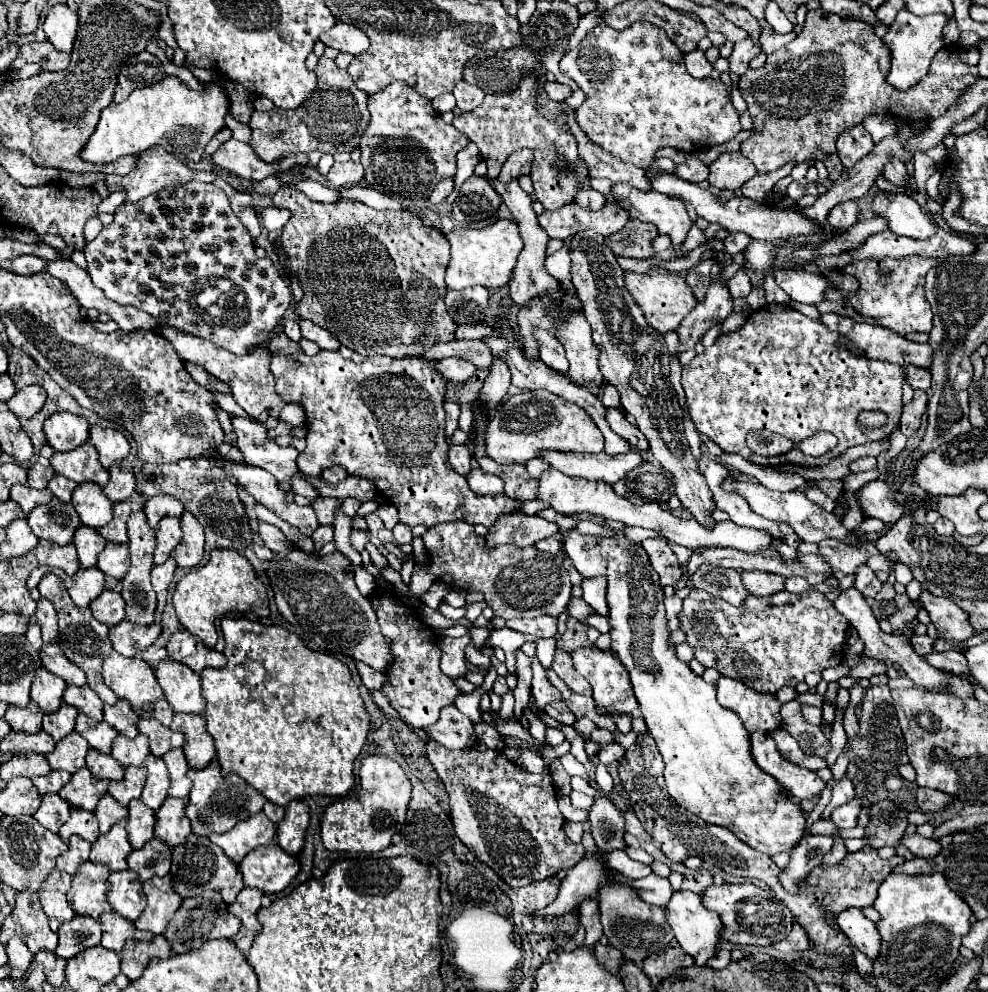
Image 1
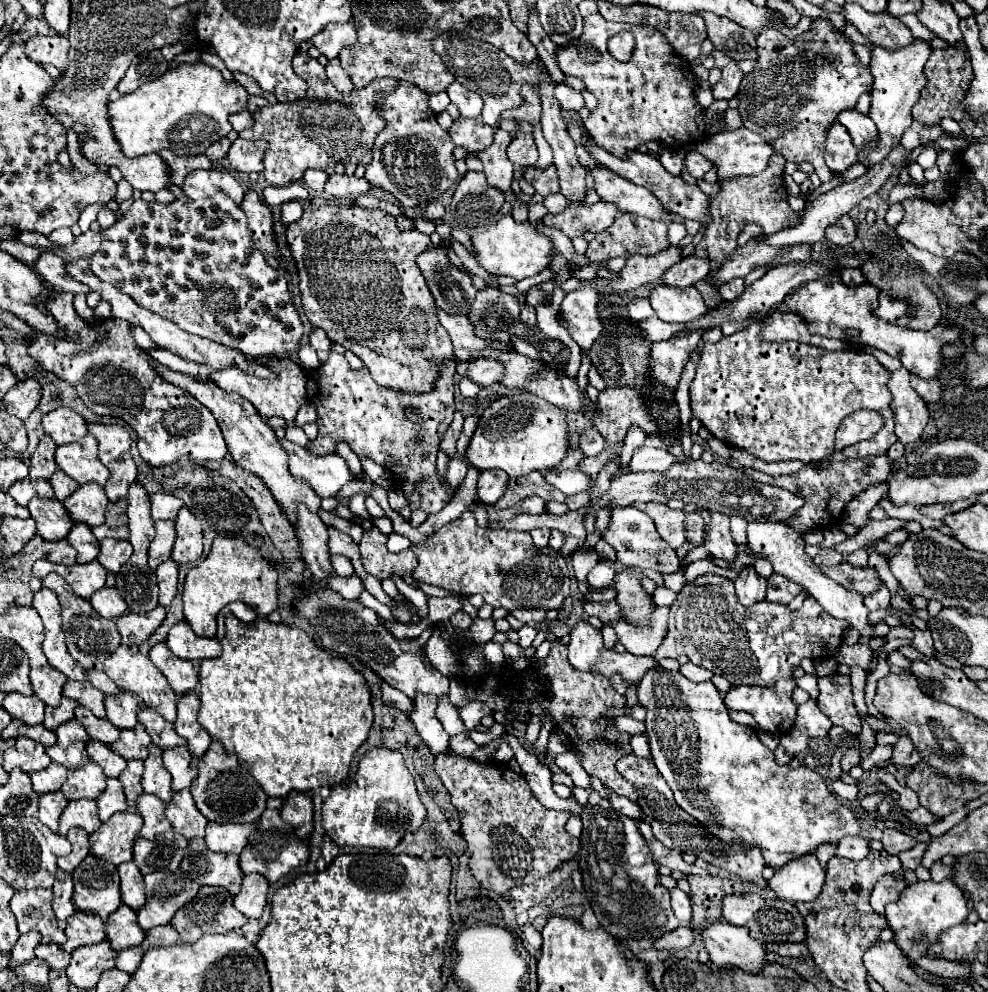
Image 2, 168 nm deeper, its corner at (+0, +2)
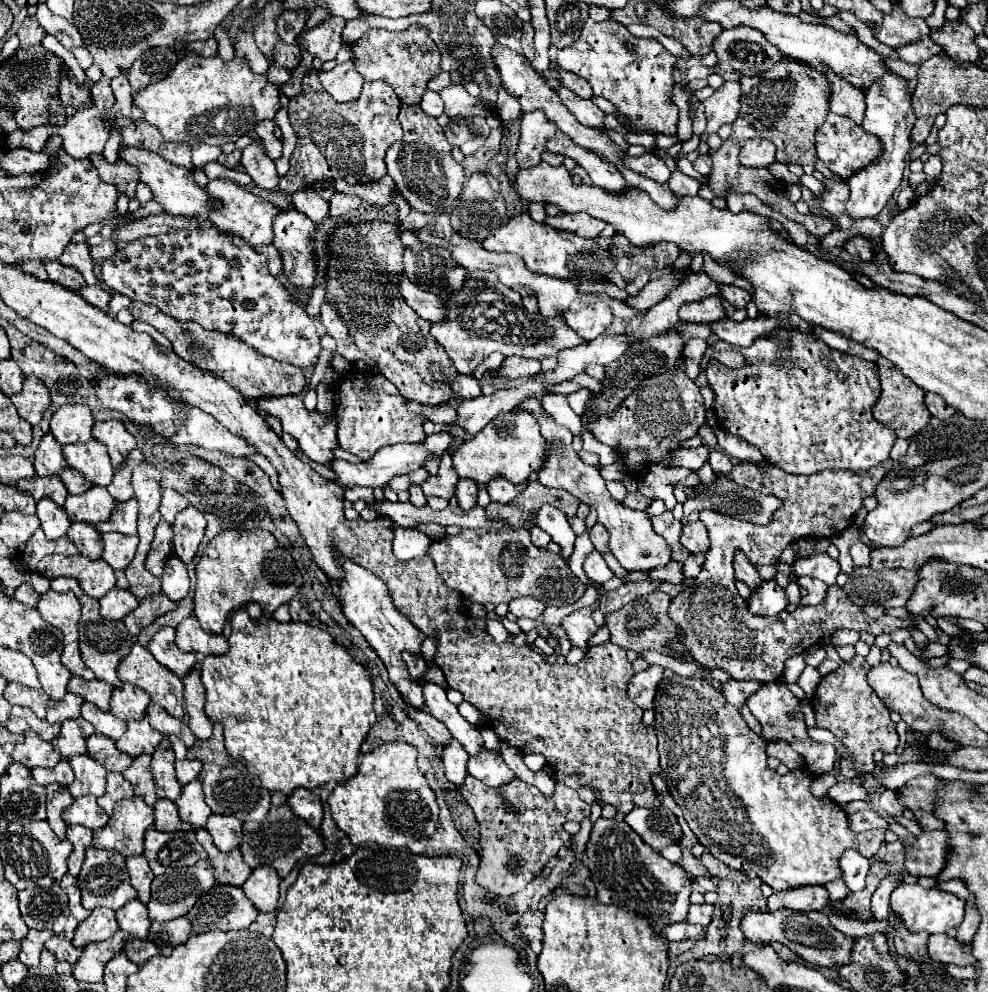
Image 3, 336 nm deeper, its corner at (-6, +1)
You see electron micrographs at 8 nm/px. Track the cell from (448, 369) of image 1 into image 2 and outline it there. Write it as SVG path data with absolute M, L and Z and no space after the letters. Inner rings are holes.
M478 358L468 368L468 378L480 386L498 384L502 380L502 376L504 376L504 366L492 358Z

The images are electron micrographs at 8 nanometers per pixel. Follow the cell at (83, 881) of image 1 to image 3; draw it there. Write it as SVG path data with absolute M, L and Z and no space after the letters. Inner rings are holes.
M90 847L86 851L86 861L82 865L82 871L78 875L78 885L82 891L82 907L84 909L96 909L96 907L108 907L108 909L120 909L122 905L126 905L128 901L136 899L136 891L130 885L130 877L128 877L128 869L126 869L126 861L120 853L110 853L110 851L102 851L96 847Z

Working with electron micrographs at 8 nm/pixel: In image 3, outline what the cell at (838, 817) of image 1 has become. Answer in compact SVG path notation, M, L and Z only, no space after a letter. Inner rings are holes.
M850 849L840 857L842 881L850 887L850 891L864 889L868 867L870 867L870 859L862 857L856 849Z

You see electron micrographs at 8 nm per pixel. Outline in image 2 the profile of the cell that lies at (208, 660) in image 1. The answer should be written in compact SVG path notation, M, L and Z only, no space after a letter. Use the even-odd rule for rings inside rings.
M184 620L170 628L166 644L176 656L192 660L192 662L200 662L204 658L216 658L222 654L222 646L216 638L196 636L194 630Z

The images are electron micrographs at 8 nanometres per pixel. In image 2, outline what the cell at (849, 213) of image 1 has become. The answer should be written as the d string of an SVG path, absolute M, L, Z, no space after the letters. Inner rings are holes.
M844 216L844 220L840 220L836 226L828 228L828 232L826 232L826 240L836 246L848 246L854 238L856 238L856 226L848 216Z

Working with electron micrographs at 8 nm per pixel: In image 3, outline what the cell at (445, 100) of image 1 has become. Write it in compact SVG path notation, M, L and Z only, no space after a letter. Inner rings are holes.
M426 91L422 95L422 101L420 101L420 107L426 109L426 113L430 117L440 117L444 113L444 101L442 97L436 93L436 91Z

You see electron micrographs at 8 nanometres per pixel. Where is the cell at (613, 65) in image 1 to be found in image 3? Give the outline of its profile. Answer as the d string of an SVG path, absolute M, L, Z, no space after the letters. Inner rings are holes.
M588 19L580 39L572 47L560 49L556 61L562 69L586 79L594 95L608 99L616 107L626 133L662 133L670 137L676 135L678 107L672 103L676 57L670 55L660 41L632 37L624 25L612 19L606 19L602 23ZM626 43L632 43L634 49L630 51Z

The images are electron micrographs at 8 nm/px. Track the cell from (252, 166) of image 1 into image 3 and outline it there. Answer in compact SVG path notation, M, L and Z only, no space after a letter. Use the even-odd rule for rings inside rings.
M252 139L250 145L242 149L242 167L262 189L278 187L278 173L274 161L270 161L262 139Z

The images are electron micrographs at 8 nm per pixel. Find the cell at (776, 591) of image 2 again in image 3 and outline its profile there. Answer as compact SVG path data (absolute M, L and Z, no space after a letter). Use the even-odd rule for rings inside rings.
M798 577L796 583L808 591L804 597L800 597L800 605L818 605L818 601L824 599L828 589L824 581L818 581L814 577Z

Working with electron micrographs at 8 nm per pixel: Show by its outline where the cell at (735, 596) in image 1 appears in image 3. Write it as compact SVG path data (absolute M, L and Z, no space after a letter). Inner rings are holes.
M762 581L762 585L750 593L746 603L752 613L776 615L782 609L786 609L788 599L786 599L782 587L776 585L776 581Z

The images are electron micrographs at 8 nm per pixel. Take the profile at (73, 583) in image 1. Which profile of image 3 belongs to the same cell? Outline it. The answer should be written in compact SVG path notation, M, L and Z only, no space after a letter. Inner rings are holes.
M48 555L40 561L38 573L48 579L74 577L80 583L80 589L94 599L104 597L110 589L116 587L116 575L104 559L92 561L82 555L74 555L74 557Z

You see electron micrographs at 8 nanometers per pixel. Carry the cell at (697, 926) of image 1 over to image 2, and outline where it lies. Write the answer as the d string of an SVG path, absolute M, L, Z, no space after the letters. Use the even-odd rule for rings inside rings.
M724 920L706 922L706 930L702 934L710 960L718 966L742 968L752 974L760 974L768 964L764 944L760 940L750 938L748 928L732 926Z

